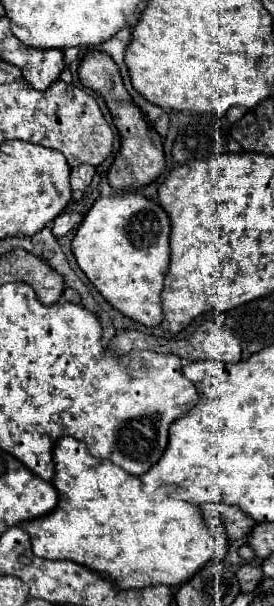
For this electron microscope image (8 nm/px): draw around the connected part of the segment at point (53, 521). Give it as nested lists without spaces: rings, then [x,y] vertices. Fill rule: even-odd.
[[[61,436],[53,448],[55,476],[53,486],[59,494],[55,510],[49,514],[27,520],[21,528],[31,538],[33,554],[47,560],[71,560],[93,572],[99,572],[115,582],[119,590],[143,588],[153,584],[179,586],[187,582],[205,562],[215,554],[223,556],[227,550],[227,538],[223,538],[223,528],[211,528],[195,504],[187,504],[169,496],[167,488],[157,488],[157,492],[147,494],[141,486],[141,480],[123,472],[111,460],[95,458],[89,454],[89,448],[73,436]]]

